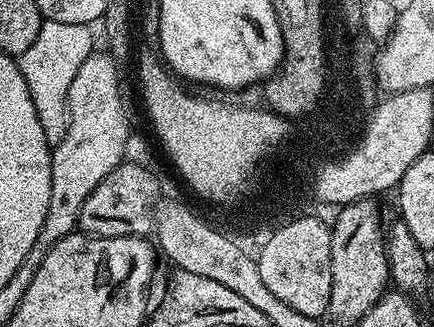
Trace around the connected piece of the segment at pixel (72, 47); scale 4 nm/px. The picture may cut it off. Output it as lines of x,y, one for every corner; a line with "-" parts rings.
47,19
40,25
40,33
36,33
36,41
32,41
32,46
24,49
24,53
17,56
16,62
20,73
24,77
24,85
28,85
28,93
32,93
32,105
36,105
36,117
40,117
40,125
44,129
44,137
50,142
51,148
60,145
60,141
64,141
64,137
68,133
68,89
72,89
72,80
76,78
76,73
80,73
80,65
84,65
84,61
95,54
94,35
91,28
87,25
68,25
64,21
52,21

